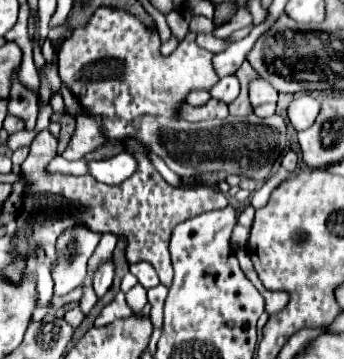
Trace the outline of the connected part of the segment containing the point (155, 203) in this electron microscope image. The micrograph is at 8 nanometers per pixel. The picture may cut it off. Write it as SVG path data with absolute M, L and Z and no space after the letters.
M48 130L36 134L30 144L30 156L22 164L22 176L28 184L24 192L24 208L18 218L18 246L22 246L22 254L34 254L38 246L44 246L48 258L54 262L54 242L56 238L76 224L88 224L98 232L116 232L118 236L124 234L128 238L126 258L130 264L146 260L150 262L162 284L172 284L174 272L168 254L170 234L176 224L190 216L198 216L202 212L218 210L228 206L228 198L208 186L198 188L174 188L170 186L150 164L146 158L148 148L138 144L136 140L124 140L126 150L138 158L138 172L124 180L120 186L106 186L92 178L78 178L70 174L48 174L46 164L56 156L58 138Z

